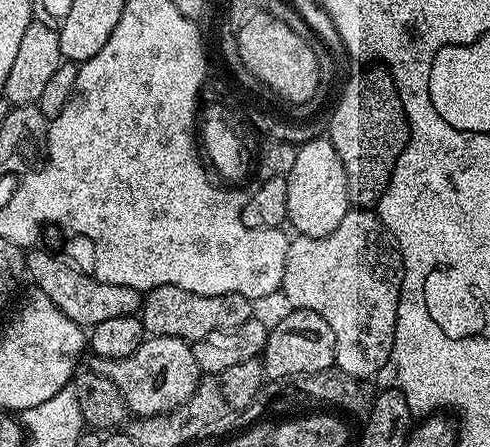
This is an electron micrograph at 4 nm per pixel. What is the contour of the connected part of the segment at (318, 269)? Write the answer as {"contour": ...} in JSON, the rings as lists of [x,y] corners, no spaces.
{"contour":[[[352,208],[345,215],[345,219],[341,219],[341,223],[337,226],[337,231],[333,231],[324,237],[296,236],[294,240],[288,244],[281,297],[284,297],[284,299],[288,301],[288,306],[290,306],[291,309],[304,309],[305,311],[313,311],[317,315],[321,315],[321,319],[325,319],[325,323],[329,323],[329,327],[333,330],[333,339],[335,340],[335,365],[349,375],[360,379],[368,379],[367,377],[373,376],[374,373],[375,376],[382,374],[385,363],[391,357],[393,339],[397,332],[397,322],[399,319],[399,292],[404,284],[405,262],[401,254],[399,254],[394,240],[389,236],[387,230],[383,228],[382,220],[380,220],[374,212]]]}

